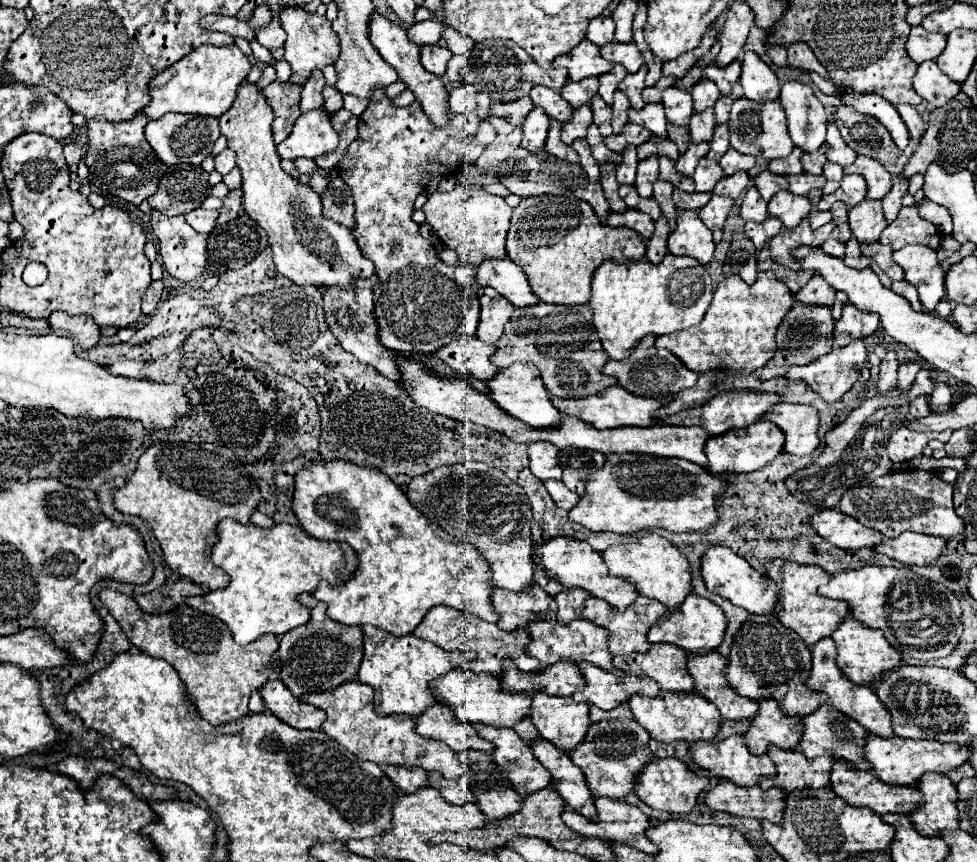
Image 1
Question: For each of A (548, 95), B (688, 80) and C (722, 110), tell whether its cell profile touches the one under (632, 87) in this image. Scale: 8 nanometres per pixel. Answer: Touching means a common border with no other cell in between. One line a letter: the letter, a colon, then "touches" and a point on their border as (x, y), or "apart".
A: apart
B: apart
C: apart

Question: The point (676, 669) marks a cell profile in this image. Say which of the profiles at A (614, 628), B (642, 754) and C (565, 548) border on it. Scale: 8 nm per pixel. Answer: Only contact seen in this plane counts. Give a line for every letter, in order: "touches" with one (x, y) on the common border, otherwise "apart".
A: touches (633, 651)
B: apart
C: apart

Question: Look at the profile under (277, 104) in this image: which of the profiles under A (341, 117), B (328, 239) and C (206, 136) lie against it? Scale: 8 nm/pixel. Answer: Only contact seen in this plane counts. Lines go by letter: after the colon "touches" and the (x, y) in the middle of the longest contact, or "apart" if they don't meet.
A: apart
B: touches (272, 115)
C: apart

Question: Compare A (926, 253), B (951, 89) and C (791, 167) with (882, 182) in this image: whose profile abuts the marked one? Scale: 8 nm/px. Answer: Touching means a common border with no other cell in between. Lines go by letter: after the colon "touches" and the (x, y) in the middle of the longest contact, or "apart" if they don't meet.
A: apart
B: apart
C: apart

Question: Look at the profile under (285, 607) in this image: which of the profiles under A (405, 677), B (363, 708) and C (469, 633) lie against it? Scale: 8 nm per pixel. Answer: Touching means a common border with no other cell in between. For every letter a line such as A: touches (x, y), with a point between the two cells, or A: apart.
A: apart
B: apart
C: apart

